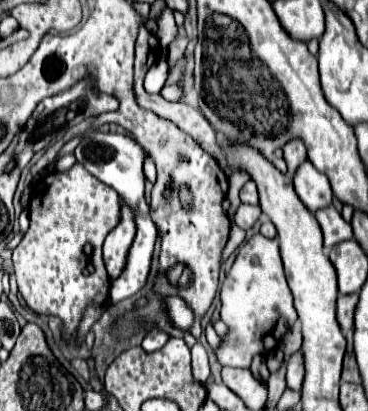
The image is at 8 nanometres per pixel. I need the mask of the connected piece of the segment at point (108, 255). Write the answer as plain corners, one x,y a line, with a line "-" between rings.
125,203
121,205
121,215
123,217
119,225
105,237
105,243
103,243
103,261
111,279
119,277
119,273
123,271
129,247
135,237
135,219
131,209

